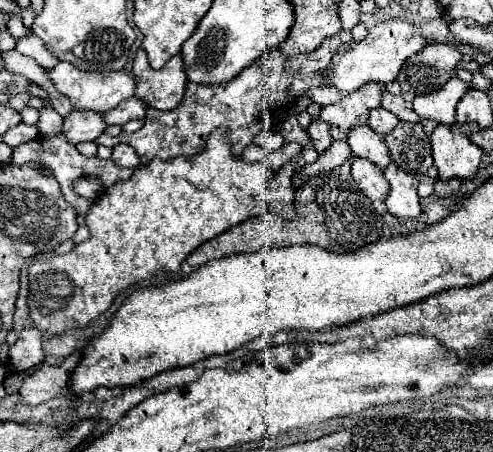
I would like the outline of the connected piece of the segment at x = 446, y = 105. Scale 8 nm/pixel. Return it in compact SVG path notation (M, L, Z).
M453 76L443 90L435 94L417 96L413 100L413 112L421 116L421 120L435 120L439 124L451 124L455 122L455 106L461 100L461 96L469 90L465 82L461 82L457 76Z

